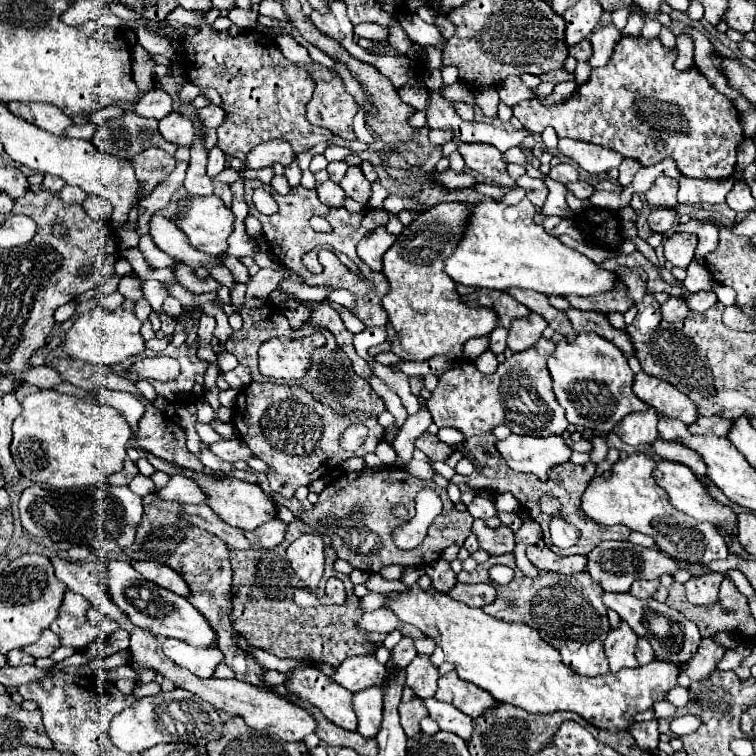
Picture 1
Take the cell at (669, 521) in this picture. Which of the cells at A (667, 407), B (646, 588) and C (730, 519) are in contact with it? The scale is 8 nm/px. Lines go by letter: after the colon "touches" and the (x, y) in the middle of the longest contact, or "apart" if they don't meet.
A: apart
B: apart
C: touches (672, 502)

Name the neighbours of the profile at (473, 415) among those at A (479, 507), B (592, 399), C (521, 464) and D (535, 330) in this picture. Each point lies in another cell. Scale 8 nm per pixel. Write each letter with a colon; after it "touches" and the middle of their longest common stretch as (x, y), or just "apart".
A: apart
B: touches (552, 386)
C: touches (538, 435)
D: touches (529, 347)

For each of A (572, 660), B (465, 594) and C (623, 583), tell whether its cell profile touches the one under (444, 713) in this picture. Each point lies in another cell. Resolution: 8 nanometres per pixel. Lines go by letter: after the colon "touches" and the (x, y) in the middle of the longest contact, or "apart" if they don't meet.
A: apart
B: apart
C: apart

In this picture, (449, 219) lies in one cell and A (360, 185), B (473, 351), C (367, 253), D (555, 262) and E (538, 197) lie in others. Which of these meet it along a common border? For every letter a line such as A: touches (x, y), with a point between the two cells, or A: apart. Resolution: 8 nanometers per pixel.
A: apart
B: touches (468, 340)
C: touches (386, 252)
D: touches (456, 248)
E: apart

